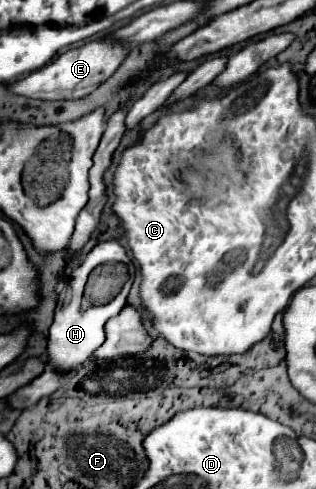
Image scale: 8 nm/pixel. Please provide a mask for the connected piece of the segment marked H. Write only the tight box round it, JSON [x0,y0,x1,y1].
[47,241,131,373]

